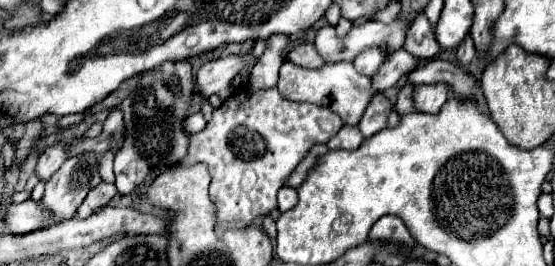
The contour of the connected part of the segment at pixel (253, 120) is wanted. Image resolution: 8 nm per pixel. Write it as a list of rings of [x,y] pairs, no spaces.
[[[277,87],[271,89],[239,89],[233,93],[219,109],[213,111],[207,127],[189,137],[187,155],[177,163],[179,167],[189,167],[193,163],[205,163],[211,173],[209,197],[215,205],[217,223],[221,229],[241,229],[243,225],[251,225],[253,219],[267,215],[277,207],[277,191],[283,187],[283,181],[291,175],[291,171],[299,165],[305,153],[315,143],[327,143],[343,127],[343,121],[329,107],[319,107],[313,103],[295,103],[283,99]]]

